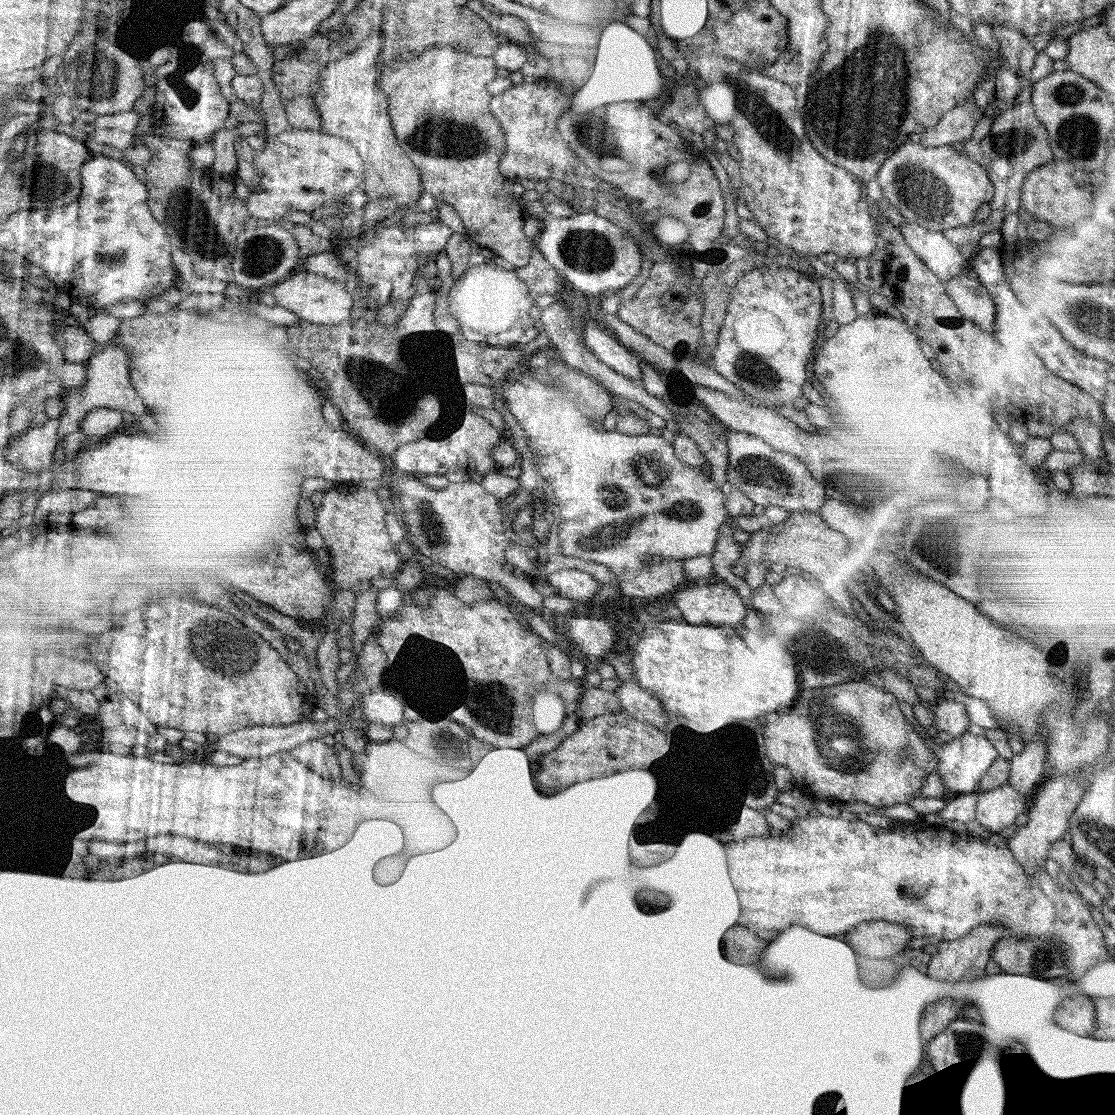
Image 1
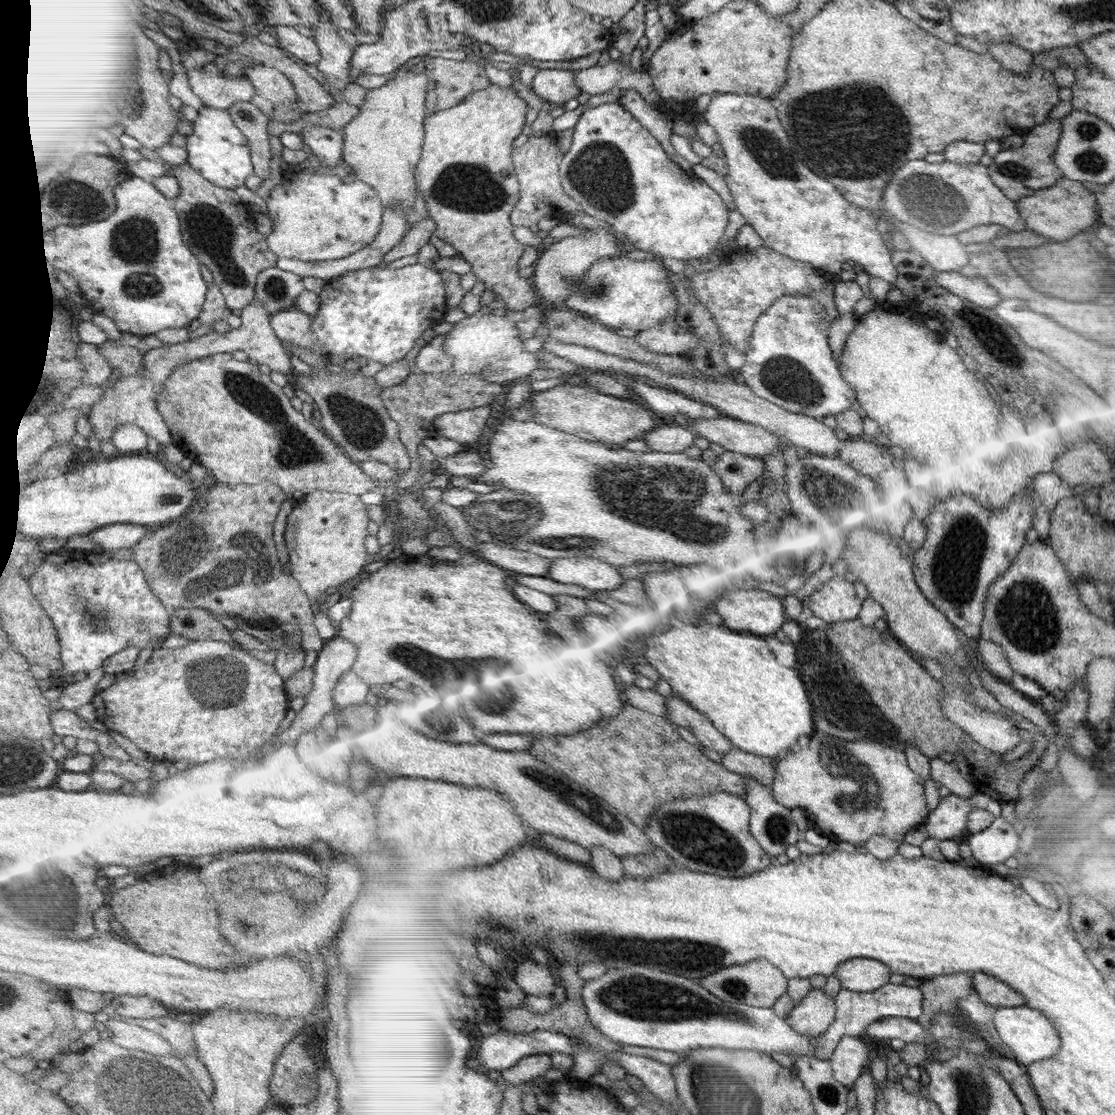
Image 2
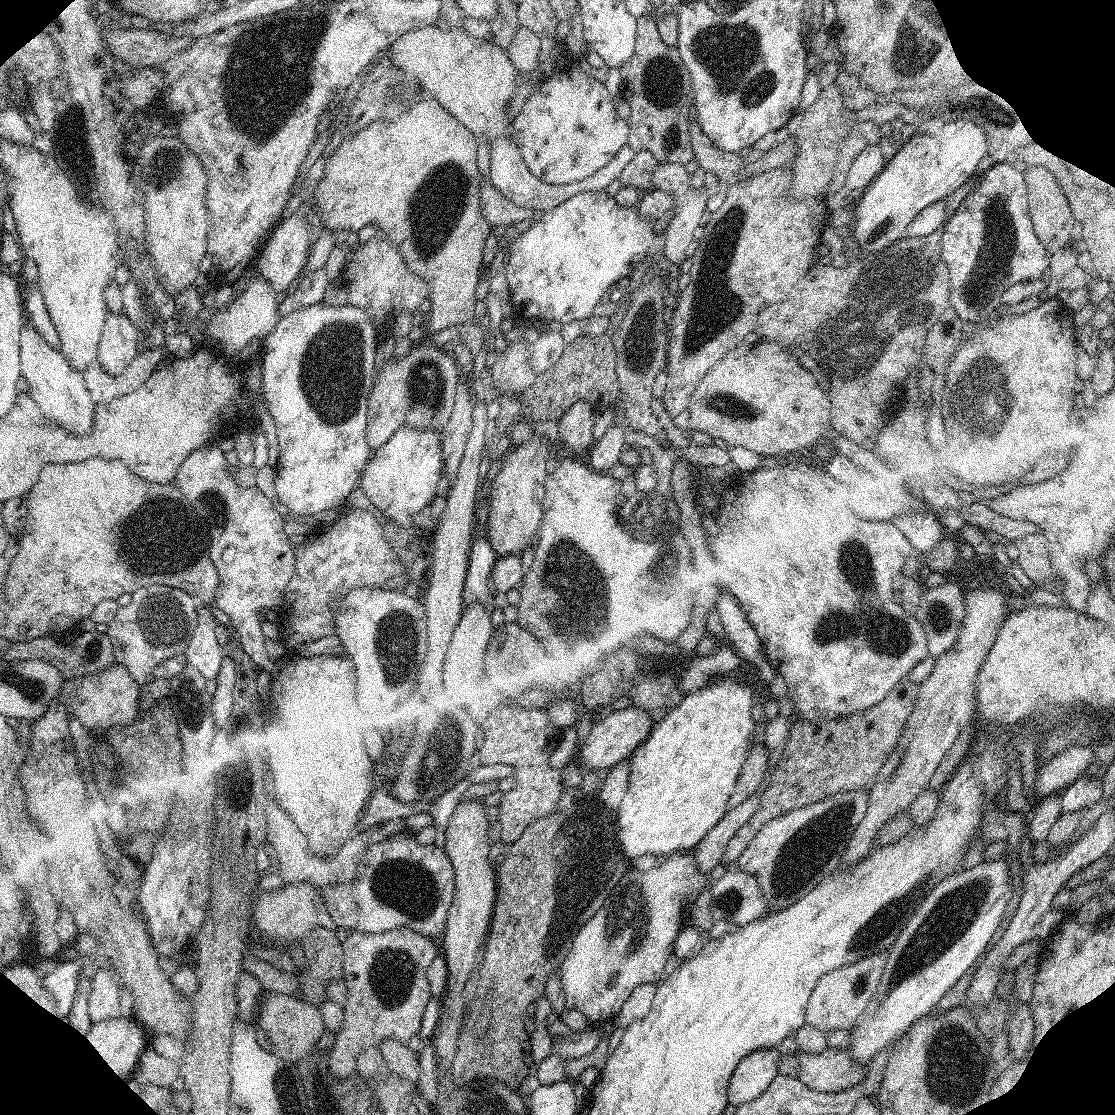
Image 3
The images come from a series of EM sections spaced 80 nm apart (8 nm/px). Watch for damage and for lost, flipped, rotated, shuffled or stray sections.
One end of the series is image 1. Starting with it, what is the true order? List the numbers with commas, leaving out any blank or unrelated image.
1, 2, 3

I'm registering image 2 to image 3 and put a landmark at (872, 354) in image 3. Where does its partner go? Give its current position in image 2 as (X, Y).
(241, 582)

